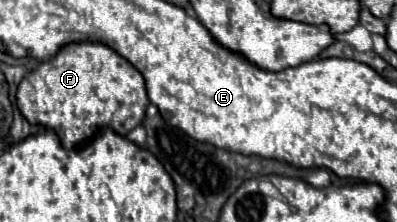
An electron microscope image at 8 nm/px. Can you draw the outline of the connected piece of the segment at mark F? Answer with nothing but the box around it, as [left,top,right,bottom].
[16,41,150,149]

